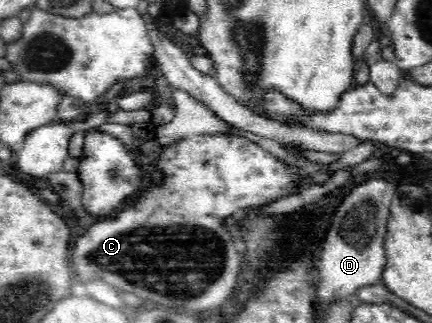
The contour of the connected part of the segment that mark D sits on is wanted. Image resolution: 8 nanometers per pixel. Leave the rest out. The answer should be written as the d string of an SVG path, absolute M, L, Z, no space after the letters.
M368 179L363 183L359 183L343 199L333 216L320 250L318 298L321 299L321 302L327 303L328 300L343 298L346 294L355 293L361 286L382 283L381 274L383 274L386 264L387 220L396 190L395 185L386 179Z

